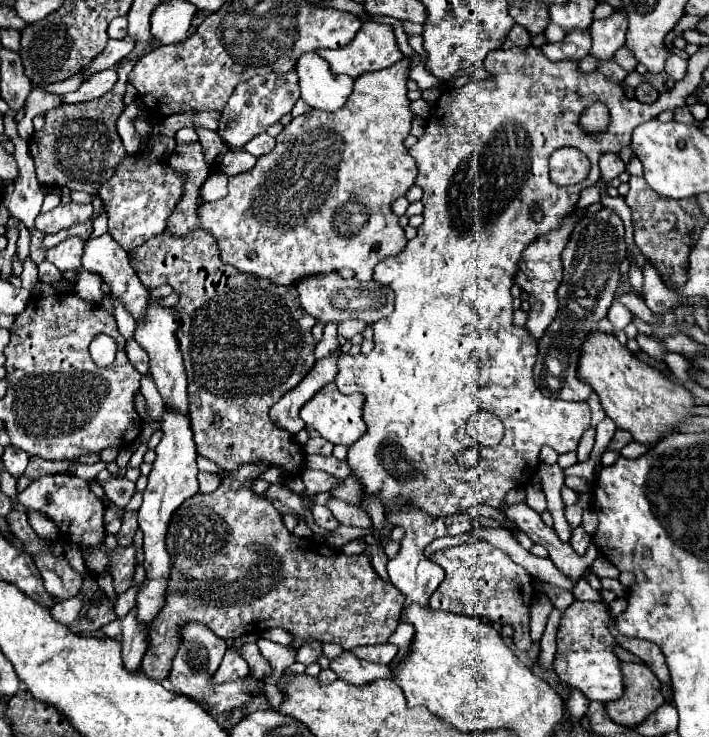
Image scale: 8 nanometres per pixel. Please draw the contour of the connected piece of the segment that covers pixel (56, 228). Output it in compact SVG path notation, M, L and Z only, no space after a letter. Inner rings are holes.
M60 204L50 212L42 212L36 218L36 228L44 234L56 234L70 228L76 222L86 222L92 218L92 204Z

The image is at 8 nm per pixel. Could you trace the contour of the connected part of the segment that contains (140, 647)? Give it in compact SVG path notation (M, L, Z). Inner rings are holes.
M132 610L126 618L114 620L102 628L102 632L108 638L114 638L122 646L122 662L126 670L138 670L142 656L148 650L146 634L142 632L142 626L136 622L136 610Z

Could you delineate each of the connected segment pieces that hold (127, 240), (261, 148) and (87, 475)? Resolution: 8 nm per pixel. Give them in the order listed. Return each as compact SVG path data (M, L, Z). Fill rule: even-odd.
M142 154L124 156L124 160L116 166L114 176L104 182L98 190L106 206L108 216L108 234L126 250L134 250L144 244L148 238L160 234L166 228L166 220L182 198L184 174L172 172L168 162L162 160L146 160Z
M258 134L258 136L254 136L254 138L244 146L244 150L258 158L258 156L268 154L268 152L274 148L274 144L276 144L276 142L274 142L272 136L268 136L268 134Z
M99 461L91 465L82 464L75 470L74 474L86 481L92 481L98 473L107 469L107 466L108 464L103 461Z

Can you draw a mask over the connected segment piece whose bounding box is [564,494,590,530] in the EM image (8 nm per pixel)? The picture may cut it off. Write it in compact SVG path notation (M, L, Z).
M580 494L580 502L574 504L574 506L566 506L564 508L564 516L566 516L566 522L570 526L570 530L578 528L580 522L582 522L582 512L590 508L590 494Z

